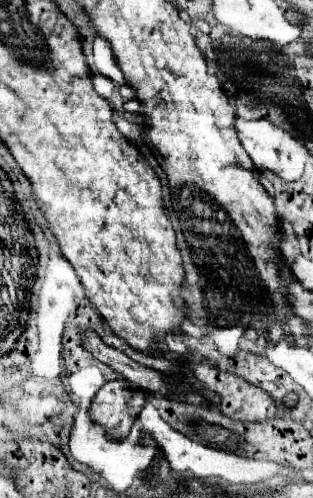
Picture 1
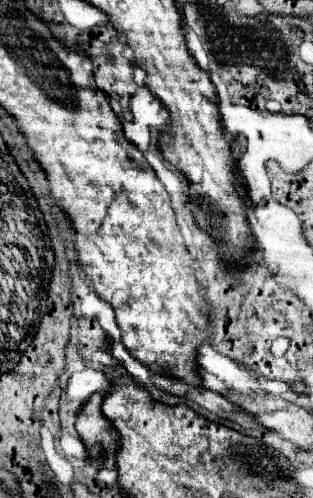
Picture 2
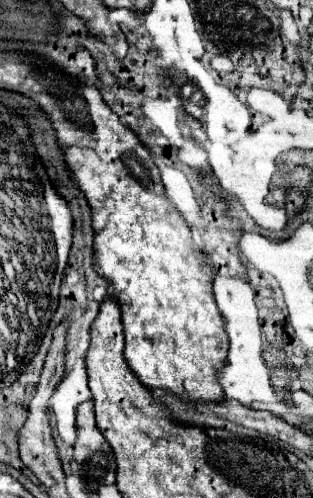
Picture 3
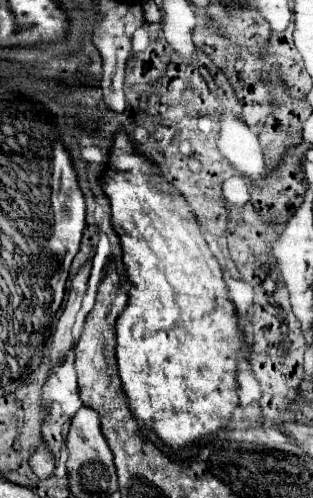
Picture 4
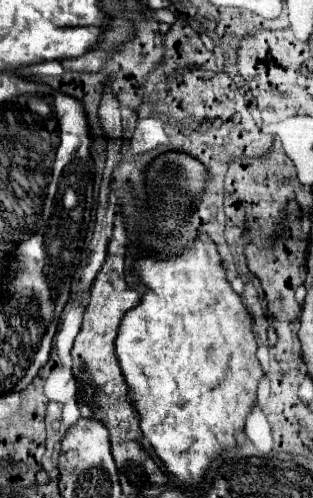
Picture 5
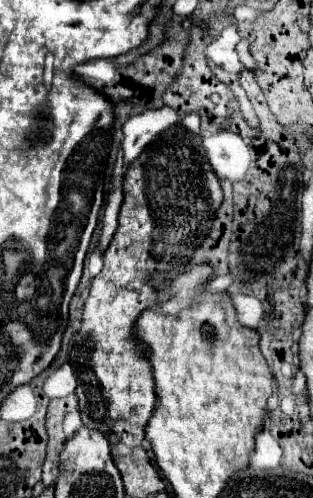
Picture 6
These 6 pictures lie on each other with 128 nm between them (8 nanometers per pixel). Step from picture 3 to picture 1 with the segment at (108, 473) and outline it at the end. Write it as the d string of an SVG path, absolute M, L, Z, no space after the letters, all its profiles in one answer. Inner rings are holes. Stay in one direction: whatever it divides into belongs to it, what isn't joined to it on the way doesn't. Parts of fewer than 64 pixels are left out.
M118 380L106 382L92 400L90 416L118 440L130 434L134 420L146 402L146 390L136 390Z

